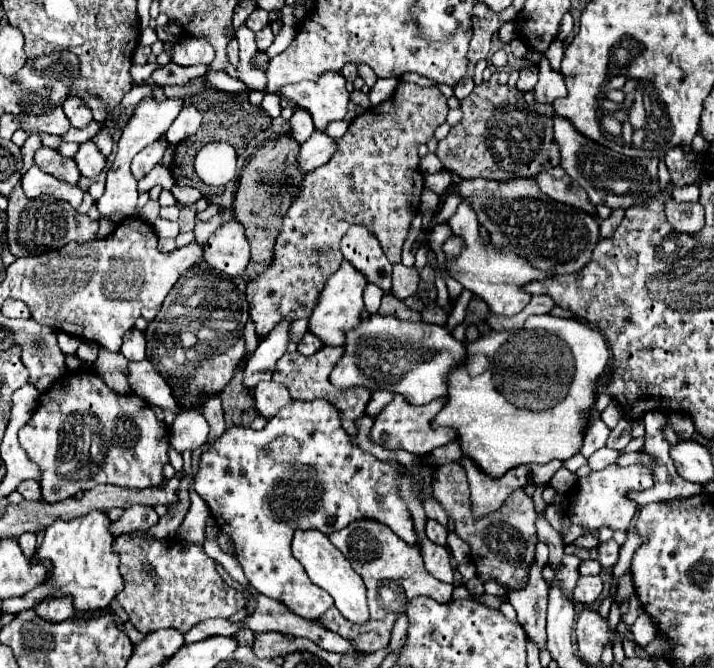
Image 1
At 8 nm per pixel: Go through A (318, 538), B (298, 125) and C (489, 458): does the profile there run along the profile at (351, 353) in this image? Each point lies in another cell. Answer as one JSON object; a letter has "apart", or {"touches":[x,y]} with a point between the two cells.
{"A":"apart","B":"apart","C":{"touches":[448,378]}}

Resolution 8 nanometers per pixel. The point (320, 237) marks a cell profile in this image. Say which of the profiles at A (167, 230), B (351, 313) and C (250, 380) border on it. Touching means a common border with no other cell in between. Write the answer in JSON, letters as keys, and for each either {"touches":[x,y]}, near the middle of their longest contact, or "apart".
{"A":"apart","B":{"touches":[323,288]},"C":{"touches":[275,325]}}

